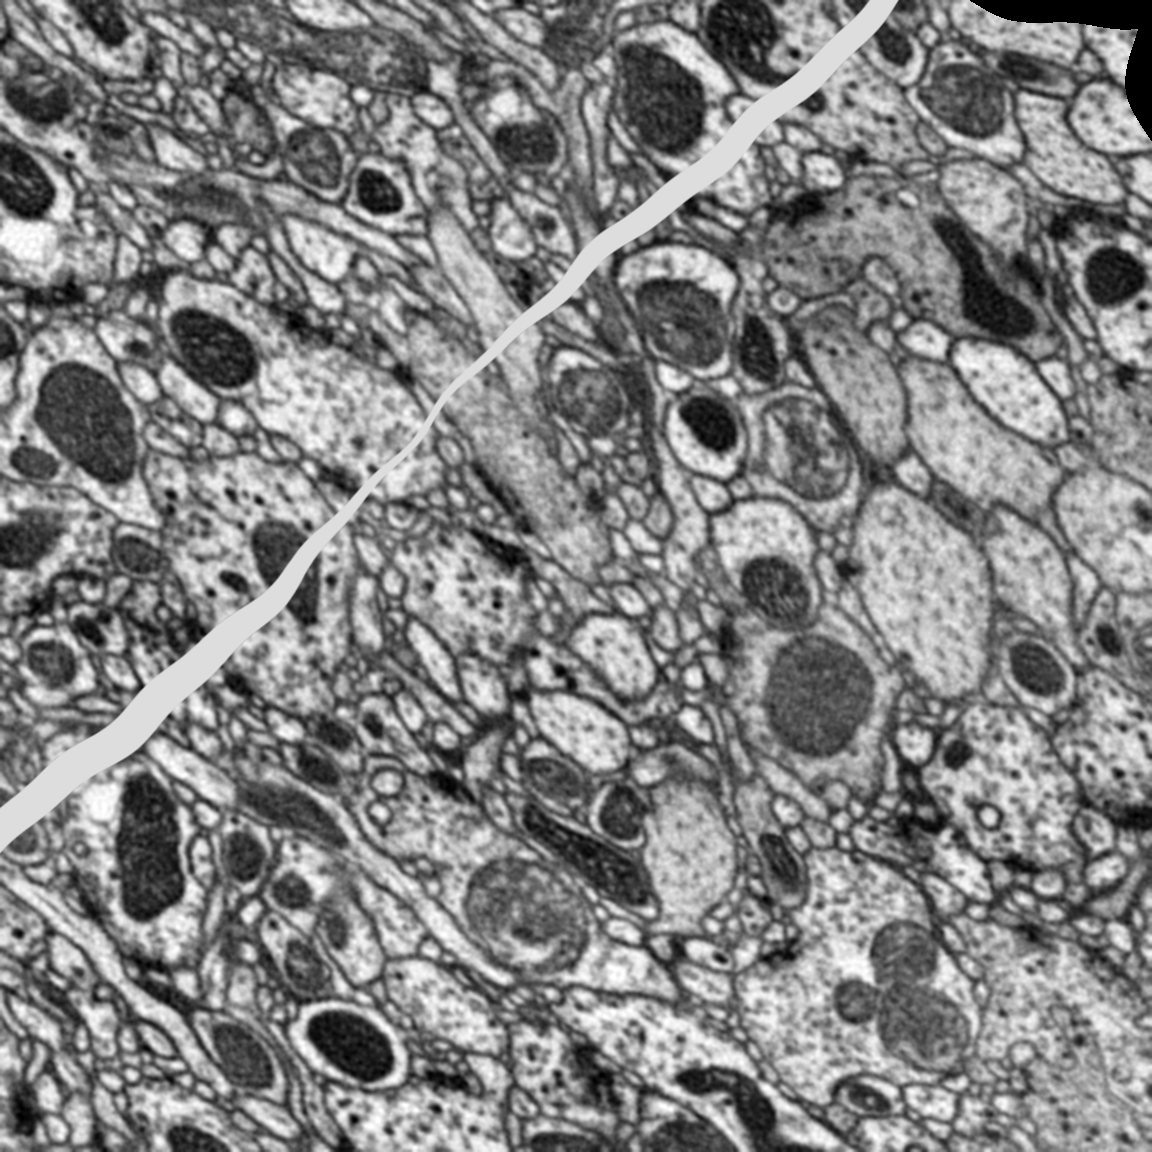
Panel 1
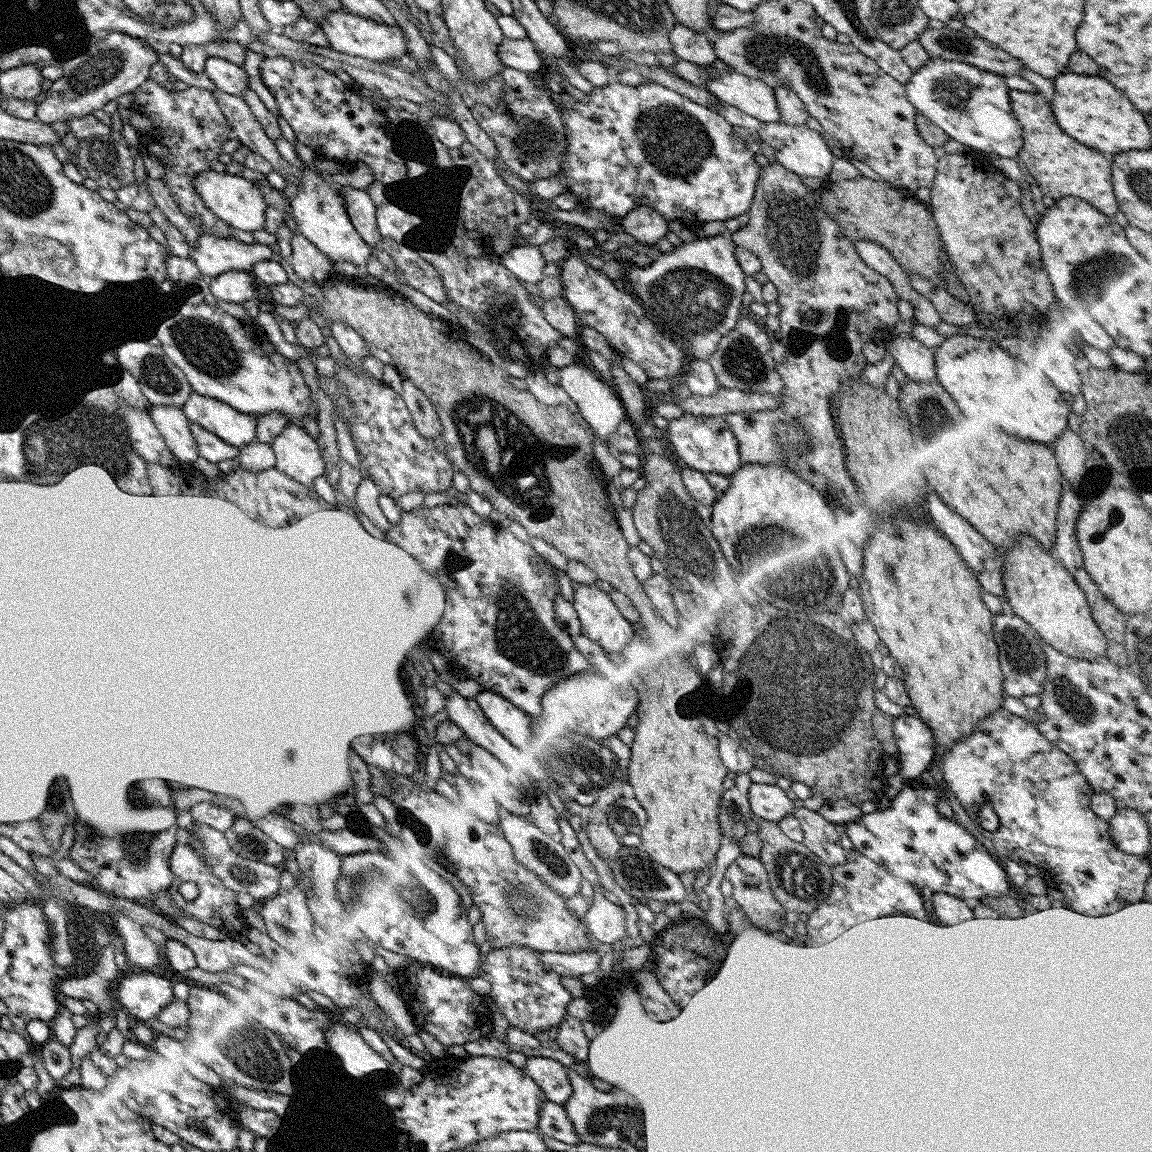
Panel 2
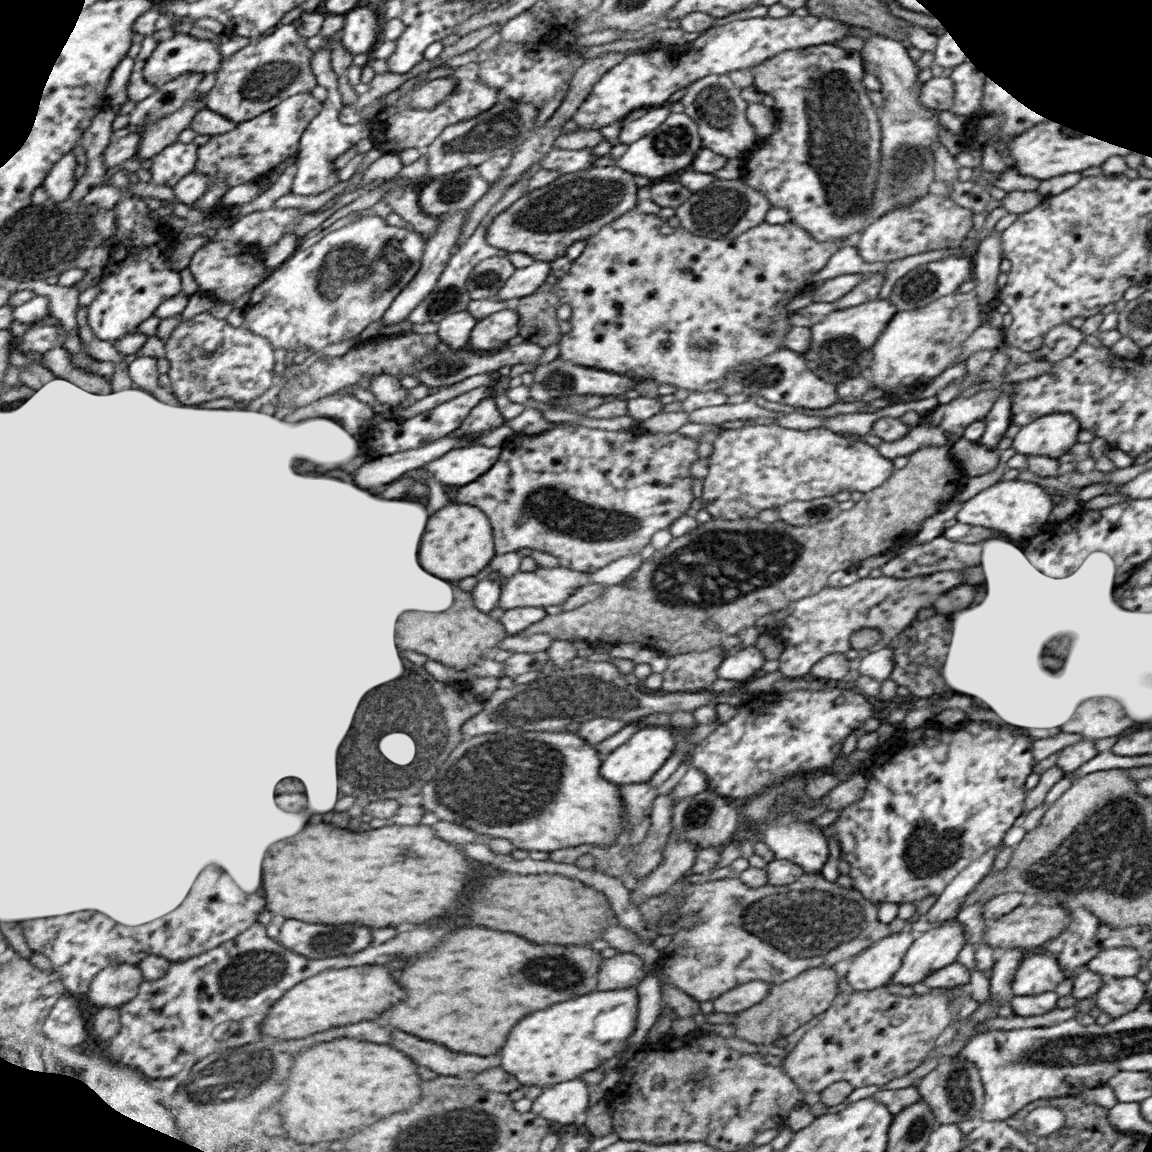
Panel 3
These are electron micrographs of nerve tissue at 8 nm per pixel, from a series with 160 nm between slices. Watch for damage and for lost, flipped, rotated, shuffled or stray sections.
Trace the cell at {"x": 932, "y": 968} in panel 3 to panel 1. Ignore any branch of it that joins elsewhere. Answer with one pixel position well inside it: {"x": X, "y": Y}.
{"x": 671, "y": 90}

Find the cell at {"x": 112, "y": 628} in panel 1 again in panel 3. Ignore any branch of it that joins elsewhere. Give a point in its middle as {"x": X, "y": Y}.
{"x": 672, "y": 146}

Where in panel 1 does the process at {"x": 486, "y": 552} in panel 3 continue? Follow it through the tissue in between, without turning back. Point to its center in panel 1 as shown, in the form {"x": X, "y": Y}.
{"x": 599, "y": 741}

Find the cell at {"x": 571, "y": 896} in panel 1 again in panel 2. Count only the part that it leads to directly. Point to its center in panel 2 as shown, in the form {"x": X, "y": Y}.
{"x": 518, "y": 909}

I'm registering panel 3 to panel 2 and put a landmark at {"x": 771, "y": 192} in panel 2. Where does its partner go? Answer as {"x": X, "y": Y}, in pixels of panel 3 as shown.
{"x": 848, "y": 916}

